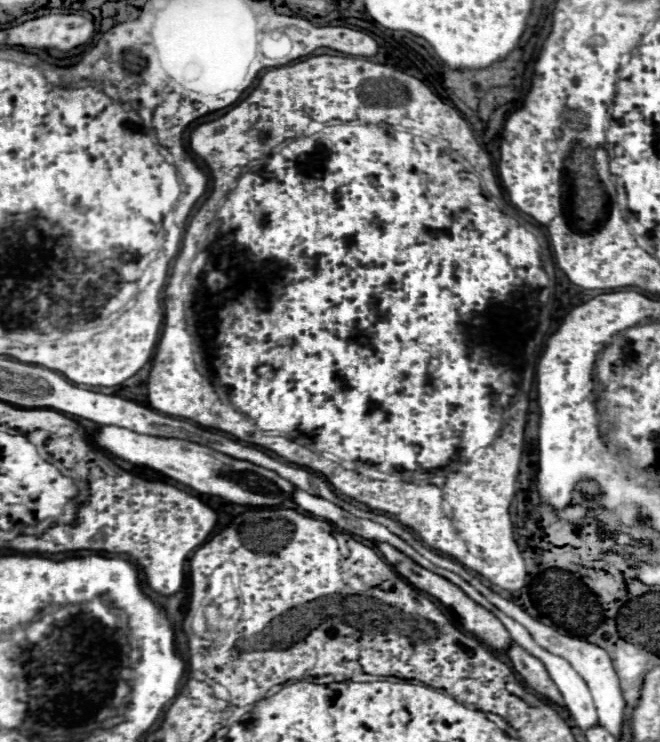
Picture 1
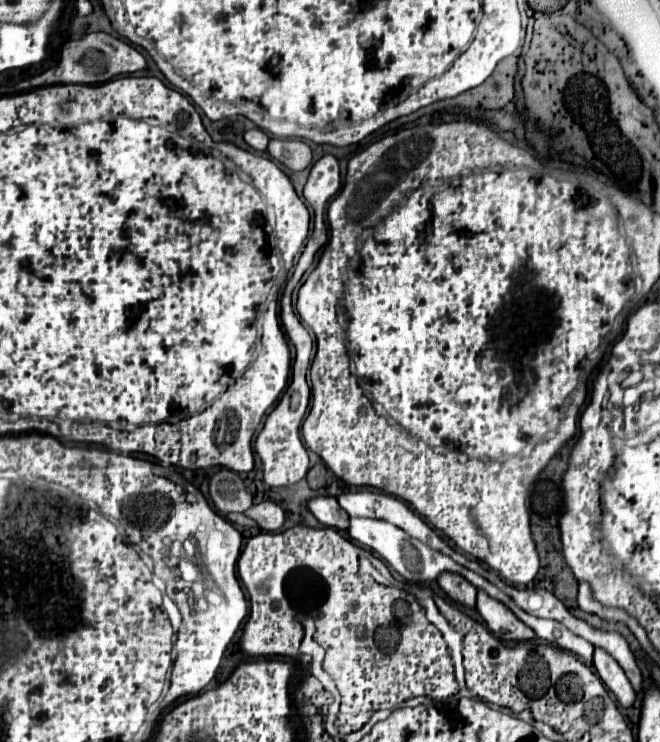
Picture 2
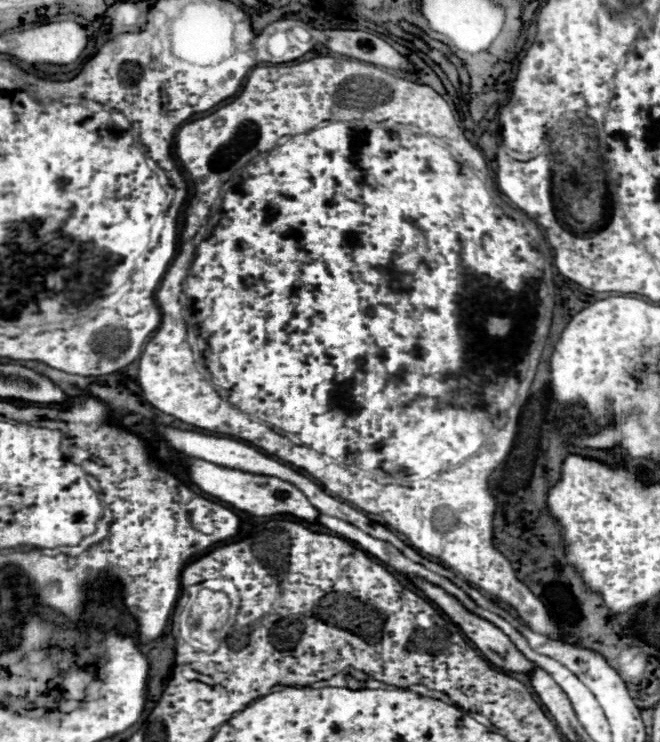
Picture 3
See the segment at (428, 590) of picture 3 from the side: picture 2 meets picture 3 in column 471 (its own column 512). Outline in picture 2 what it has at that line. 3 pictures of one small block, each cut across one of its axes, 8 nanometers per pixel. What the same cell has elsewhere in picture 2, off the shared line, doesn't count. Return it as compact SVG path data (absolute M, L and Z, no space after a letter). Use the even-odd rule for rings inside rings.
M478 590L476 610L484 618L486 626L502 640L532 640L534 638L534 632L522 620L518 620L512 614L512 610L508 610L502 602L492 600L484 590Z

